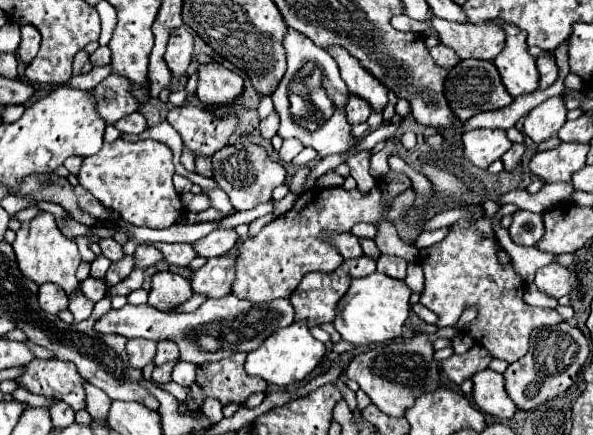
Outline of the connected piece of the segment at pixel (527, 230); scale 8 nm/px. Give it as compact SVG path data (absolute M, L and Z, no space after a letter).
M517 210L513 214L513 222L511 222L509 234L511 234L515 244L535 246L545 234L545 226L543 226L541 214L533 214L533 212L527 212L527 210Z

